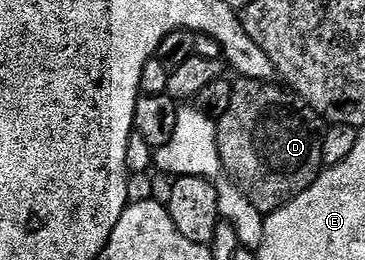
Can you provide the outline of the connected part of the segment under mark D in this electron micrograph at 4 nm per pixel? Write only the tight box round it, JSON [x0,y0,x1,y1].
[216,79,327,214]

